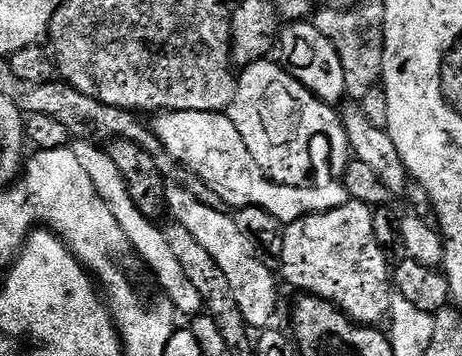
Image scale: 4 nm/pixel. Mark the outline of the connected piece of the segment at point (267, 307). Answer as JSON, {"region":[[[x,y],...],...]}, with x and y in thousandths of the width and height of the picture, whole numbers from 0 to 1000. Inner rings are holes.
{"region":[[[368,514],[357,534],[357,567],[364,593],[374,596],[372,615],[385,629],[405,635],[413,657],[455,711],[465,736],[474,736],[474,758],[491,770],[491,795],[509,826],[515,871],[526,882],[530,907],[548,927],[574,927],[584,919],[591,885],[600,876],[600,787],[593,756],[567,736],[552,713],[543,677],[535,671],[517,635],[509,635],[504,607],[496,596],[457,590],[457,579],[439,579],[413,534],[392,525],[390,517]],[[591,772],[595,778],[591,778]],[[600,784],[600,787],[597,787]]]}

